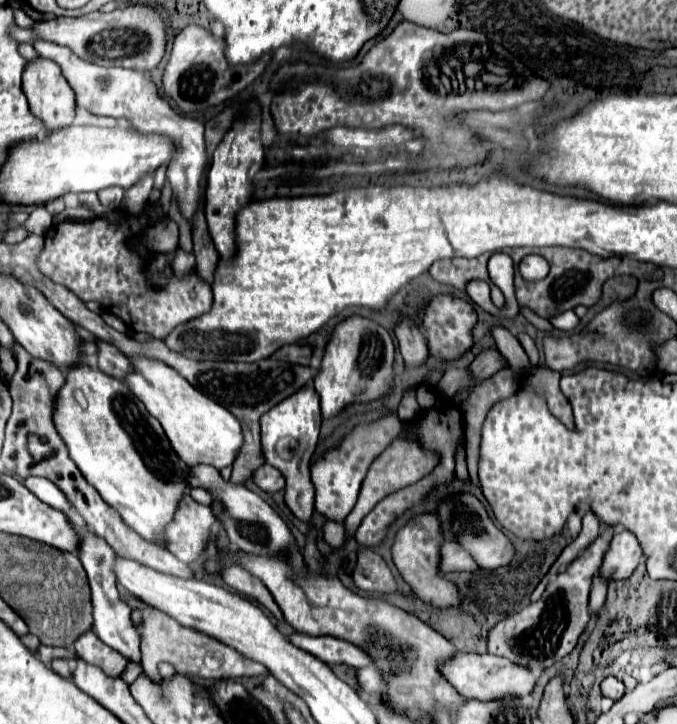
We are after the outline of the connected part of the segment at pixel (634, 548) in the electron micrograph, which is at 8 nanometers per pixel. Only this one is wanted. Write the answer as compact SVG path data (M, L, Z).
M616 530L596 576L608 582L626 580L632 576L632 572L640 564L640 558L642 558L642 548L636 536L628 530Z

